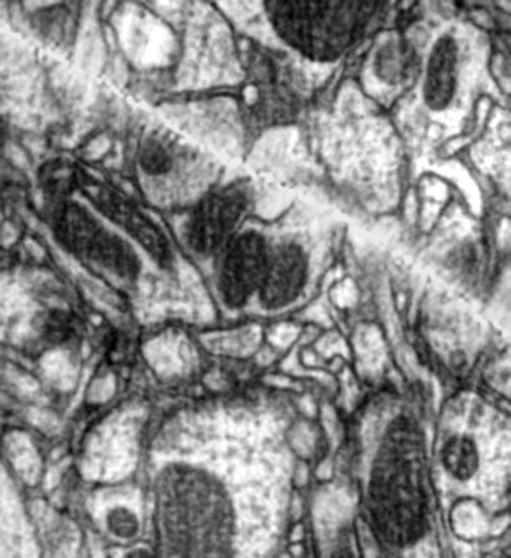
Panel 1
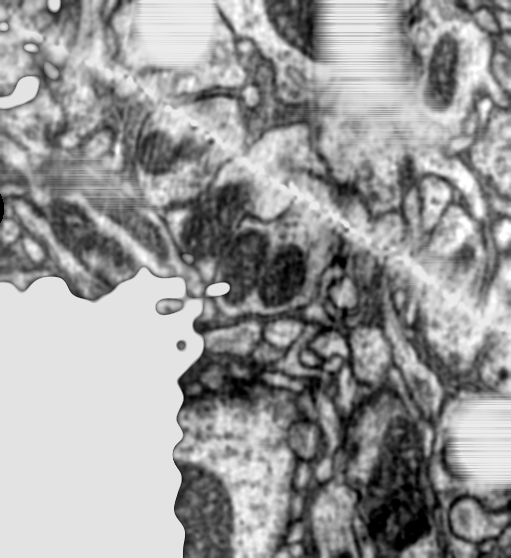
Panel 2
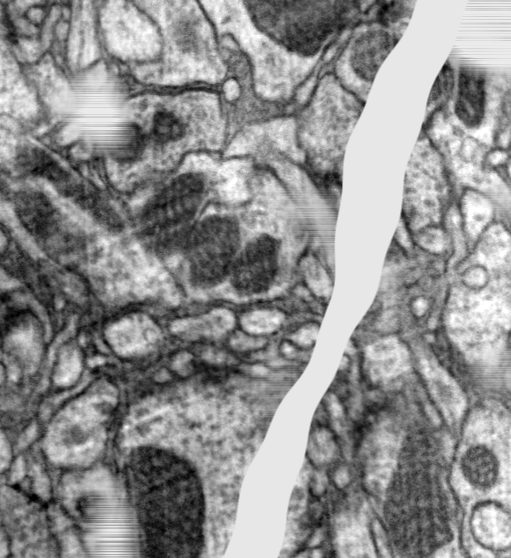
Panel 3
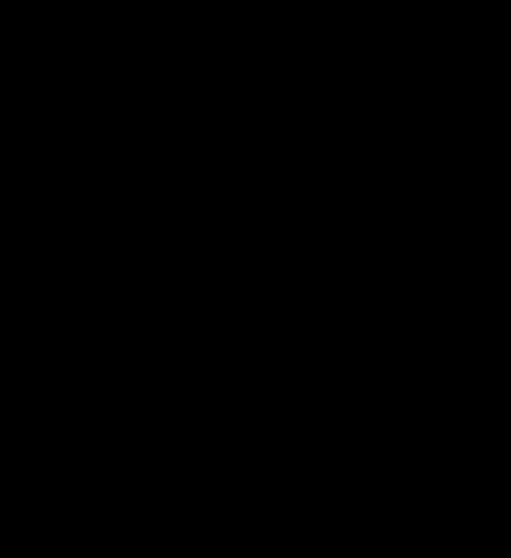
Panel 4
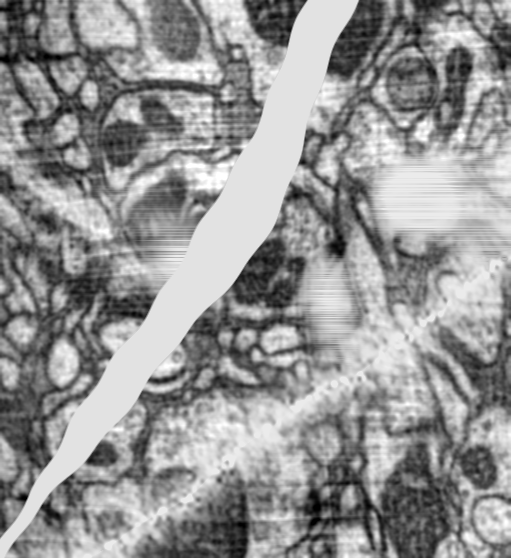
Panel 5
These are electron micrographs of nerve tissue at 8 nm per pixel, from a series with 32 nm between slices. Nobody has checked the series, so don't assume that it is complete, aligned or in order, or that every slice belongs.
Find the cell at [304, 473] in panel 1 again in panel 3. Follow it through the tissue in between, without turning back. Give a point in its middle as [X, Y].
[321, 478]

